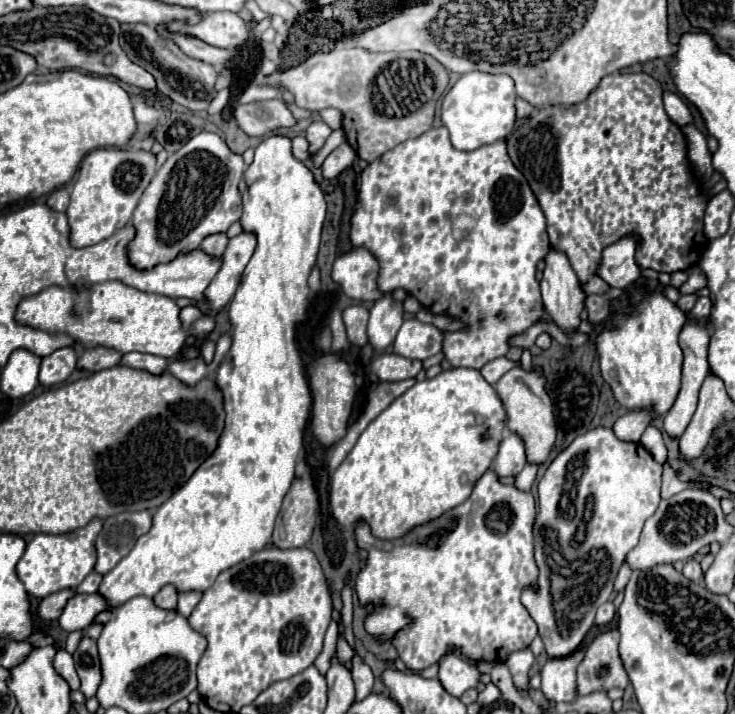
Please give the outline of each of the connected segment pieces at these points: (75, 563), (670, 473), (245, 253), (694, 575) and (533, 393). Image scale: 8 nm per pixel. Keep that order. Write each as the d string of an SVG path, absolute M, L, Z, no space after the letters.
M96 518L84 528L78 528L68 534L36 534L26 544L26 552L16 564L16 574L22 580L26 592L34 598L44 598L64 588L74 590L94 570L94 564L96 564L94 542L100 528L102 528L102 522Z
M668 460L662 464L664 466L664 478L662 478L662 498L670 498L678 492L682 492L686 488L686 484L682 484L682 480L676 476L674 468L668 464Z
M238 234L236 238L230 238L228 248L222 256L224 264L220 266L218 274L212 278L208 288L204 290L204 298L208 298L210 310L222 310L234 296L238 282L242 278L242 272L254 254L256 248L256 236L254 234Z
M688 560L686 564L684 564L684 570L682 570L682 574L688 578L688 580L698 580L700 576L702 576L702 570L700 570L700 564L696 562L696 560Z
M514 366L496 382L496 392L506 406L506 426L524 440L526 460L530 464L546 462L556 442L556 420L552 412L552 400L544 388L544 372L540 372L540 368L524 370L522 366Z

